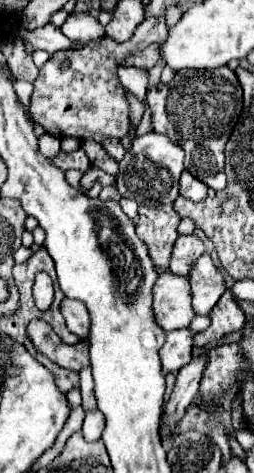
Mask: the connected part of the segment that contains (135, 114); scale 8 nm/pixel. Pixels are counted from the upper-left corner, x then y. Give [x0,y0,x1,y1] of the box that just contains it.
[128,93,144,127]

